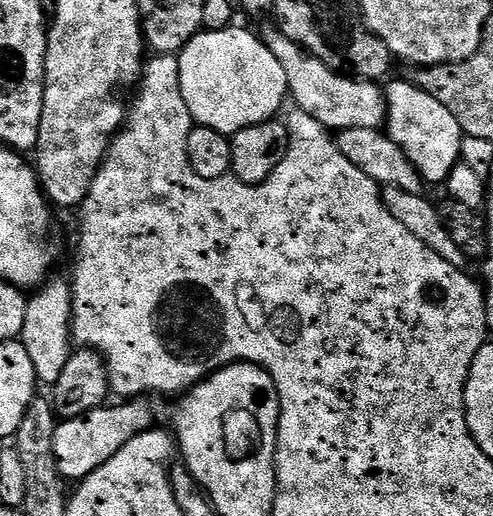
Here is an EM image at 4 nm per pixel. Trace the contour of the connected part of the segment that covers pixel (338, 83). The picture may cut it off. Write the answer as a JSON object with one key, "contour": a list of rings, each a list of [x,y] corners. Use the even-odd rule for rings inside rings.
{"contour":[[[272,27],[265,33],[262,33],[264,45],[282,63],[286,71],[288,80],[288,92],[291,100],[296,100],[295,104],[302,111],[314,115],[318,123],[322,123],[330,131],[339,131],[349,129],[350,127],[370,127],[371,129],[380,129],[386,121],[386,102],[384,99],[384,89],[377,82],[362,81],[354,77],[345,77],[342,73],[336,73],[329,65],[323,65],[317,57],[312,56],[300,45],[295,45],[291,39],[280,32],[279,28]]]}

